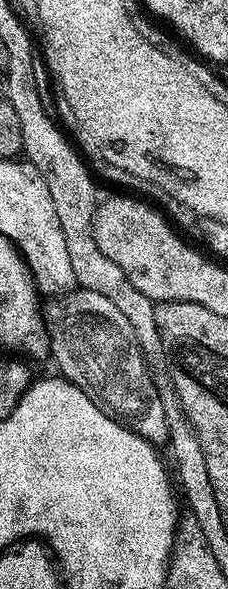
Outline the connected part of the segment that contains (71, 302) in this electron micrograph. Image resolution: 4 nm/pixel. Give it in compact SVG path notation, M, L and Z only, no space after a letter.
M81 286L75 287L73 292L67 292L61 297L59 304L54 304L44 312L46 333L50 336L50 356L59 368L61 375L69 380L84 394L88 394L95 405L107 408L111 417L125 422L133 428L139 436L151 442L165 441L168 437L168 426L162 399L158 394L155 377L150 377L148 361L142 354L137 340L134 339L132 326L128 326L128 318L104 298L104 294L96 294L96 290L88 290Z

